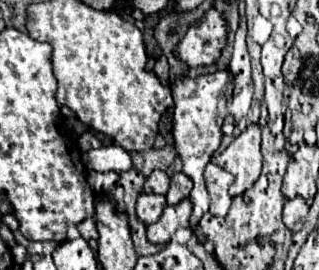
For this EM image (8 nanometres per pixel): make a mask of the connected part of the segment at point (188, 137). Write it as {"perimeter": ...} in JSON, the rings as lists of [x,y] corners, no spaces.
{"perimeter":[[[228,69],[214,71],[208,75],[198,75],[198,77],[178,77],[171,90],[172,97],[174,97],[174,127],[172,127],[174,149],[178,151],[182,163],[184,163],[182,171],[194,183],[194,189],[190,193],[190,201],[194,205],[190,227],[194,229],[198,239],[204,243],[204,237],[200,235],[200,231],[196,231],[196,225],[198,225],[200,217],[208,211],[208,203],[210,203],[206,185],[204,185],[204,167],[212,159],[212,153],[220,147],[222,123],[224,123],[224,117],[228,115],[226,105],[234,91],[234,77]]]}

